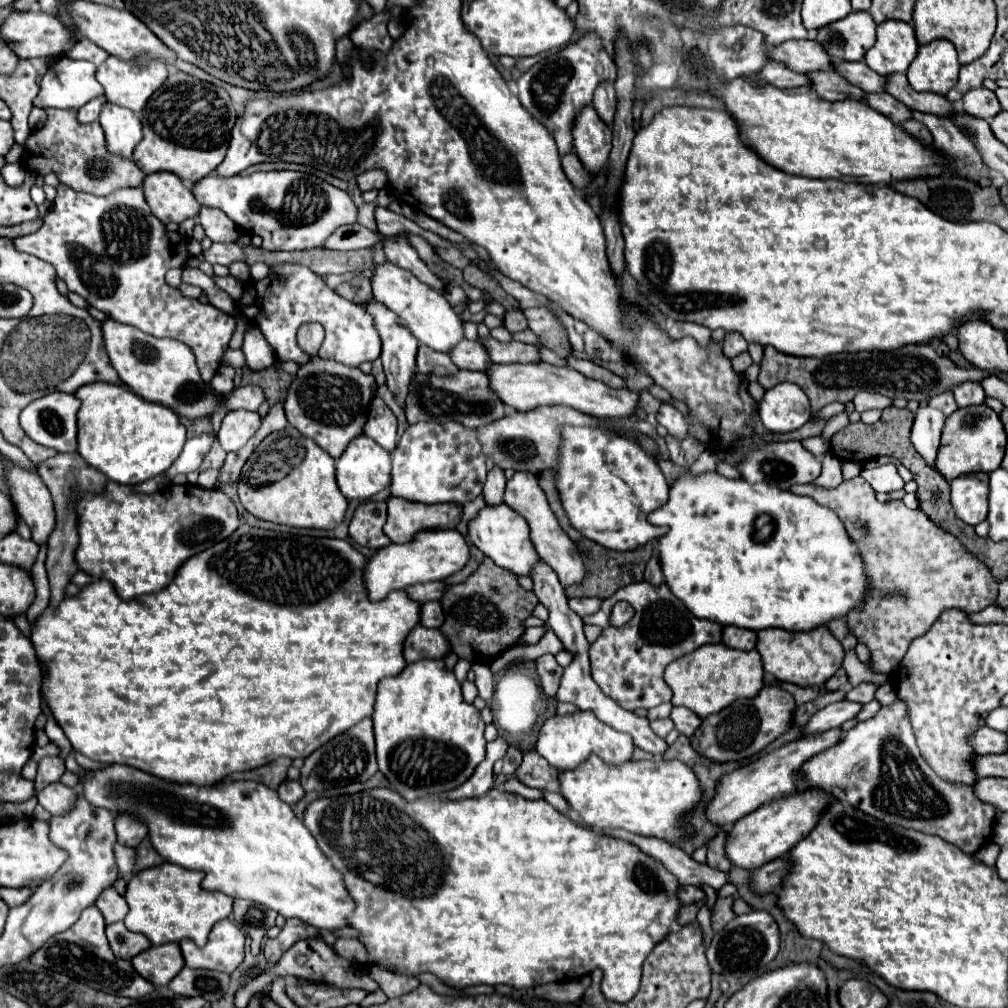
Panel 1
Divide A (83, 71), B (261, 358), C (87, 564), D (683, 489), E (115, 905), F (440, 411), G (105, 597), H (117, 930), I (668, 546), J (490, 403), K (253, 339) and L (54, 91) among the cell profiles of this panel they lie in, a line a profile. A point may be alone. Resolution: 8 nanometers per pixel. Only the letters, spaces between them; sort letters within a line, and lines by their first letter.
A L
B K
C
D I
E
F J
G
H

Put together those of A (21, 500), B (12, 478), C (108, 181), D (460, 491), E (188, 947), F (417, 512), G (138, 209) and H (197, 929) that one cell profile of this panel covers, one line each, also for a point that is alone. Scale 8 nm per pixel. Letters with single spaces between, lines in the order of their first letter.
A B
C
D
E
F
G
H

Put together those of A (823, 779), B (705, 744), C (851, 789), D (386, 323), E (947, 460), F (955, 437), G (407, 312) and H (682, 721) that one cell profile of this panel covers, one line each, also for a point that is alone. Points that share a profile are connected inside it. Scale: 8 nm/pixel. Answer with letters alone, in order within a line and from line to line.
A C
B
D
E F
G
H

